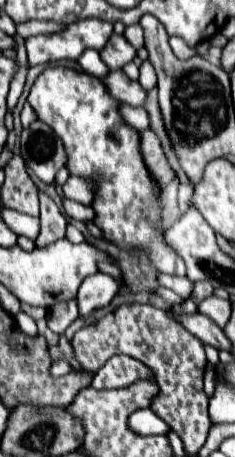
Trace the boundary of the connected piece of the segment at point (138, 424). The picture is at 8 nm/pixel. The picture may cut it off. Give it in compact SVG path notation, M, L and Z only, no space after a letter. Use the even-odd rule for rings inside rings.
M139 409L129 417L129 427L139 435L166 435L170 427L151 409Z

